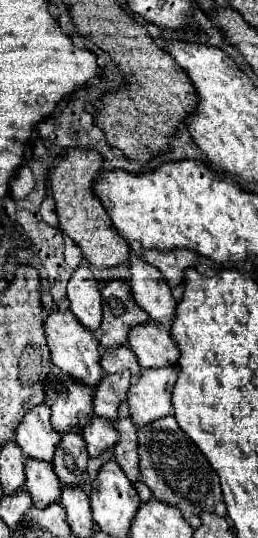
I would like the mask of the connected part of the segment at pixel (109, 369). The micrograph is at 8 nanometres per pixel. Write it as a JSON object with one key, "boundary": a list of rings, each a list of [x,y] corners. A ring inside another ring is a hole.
{"boundary":[[[121,346],[121,348],[115,348],[115,350],[103,352],[101,368],[103,368],[107,374],[117,374],[117,372],[129,370],[135,378],[141,376],[141,368],[139,368],[139,364],[137,364],[137,356],[135,356],[135,352],[133,352],[131,348],[127,348],[127,346]]]}

